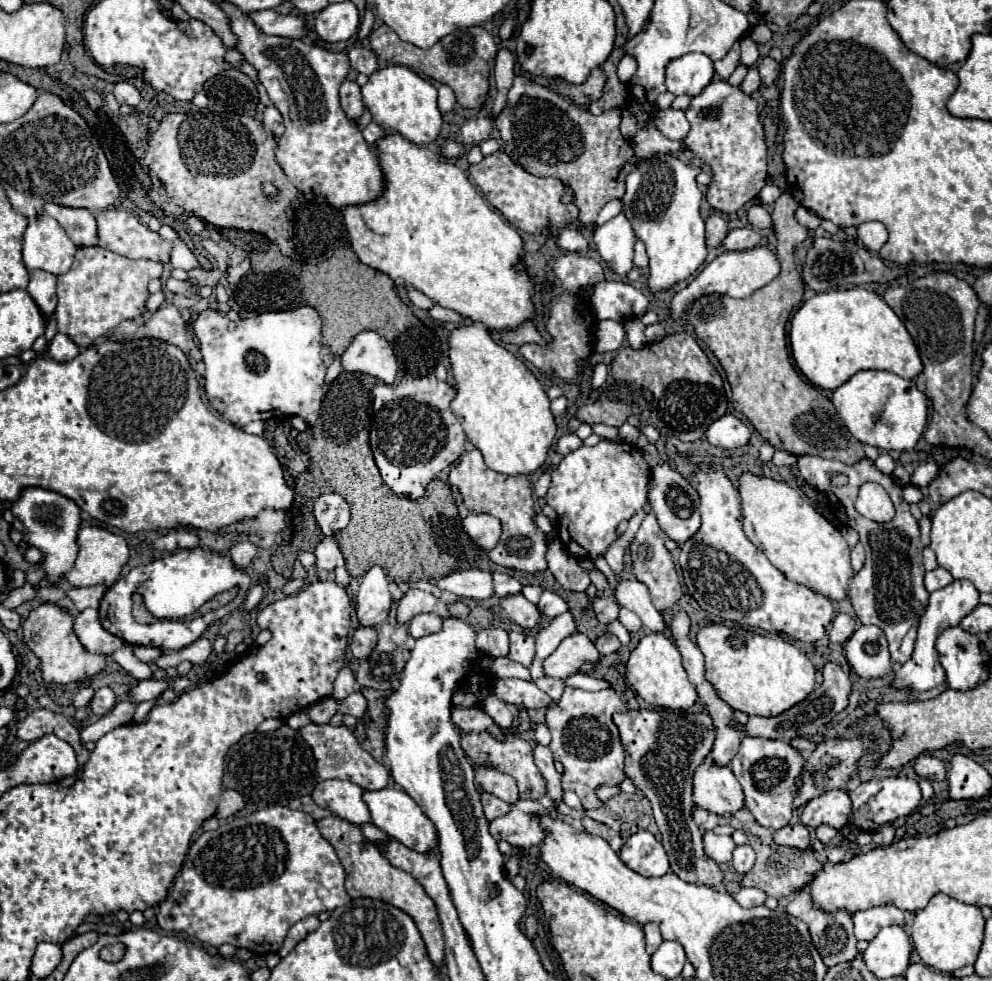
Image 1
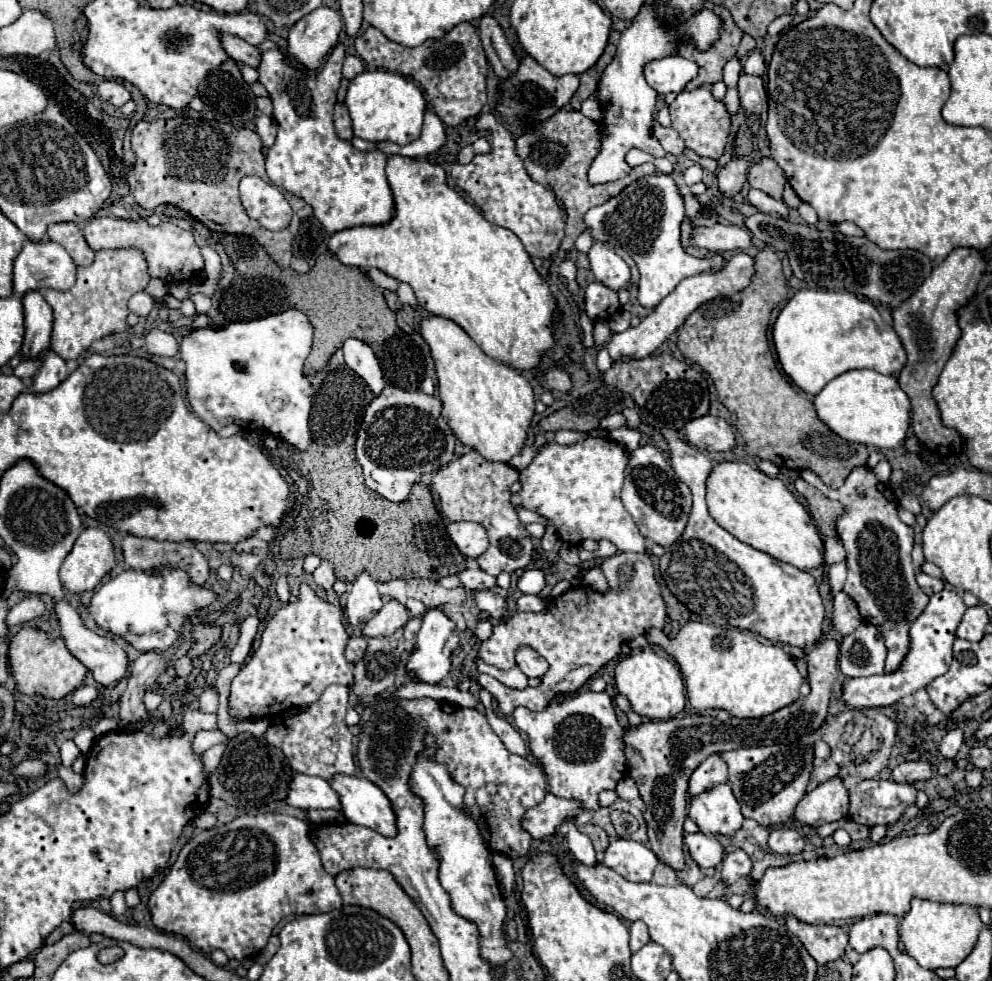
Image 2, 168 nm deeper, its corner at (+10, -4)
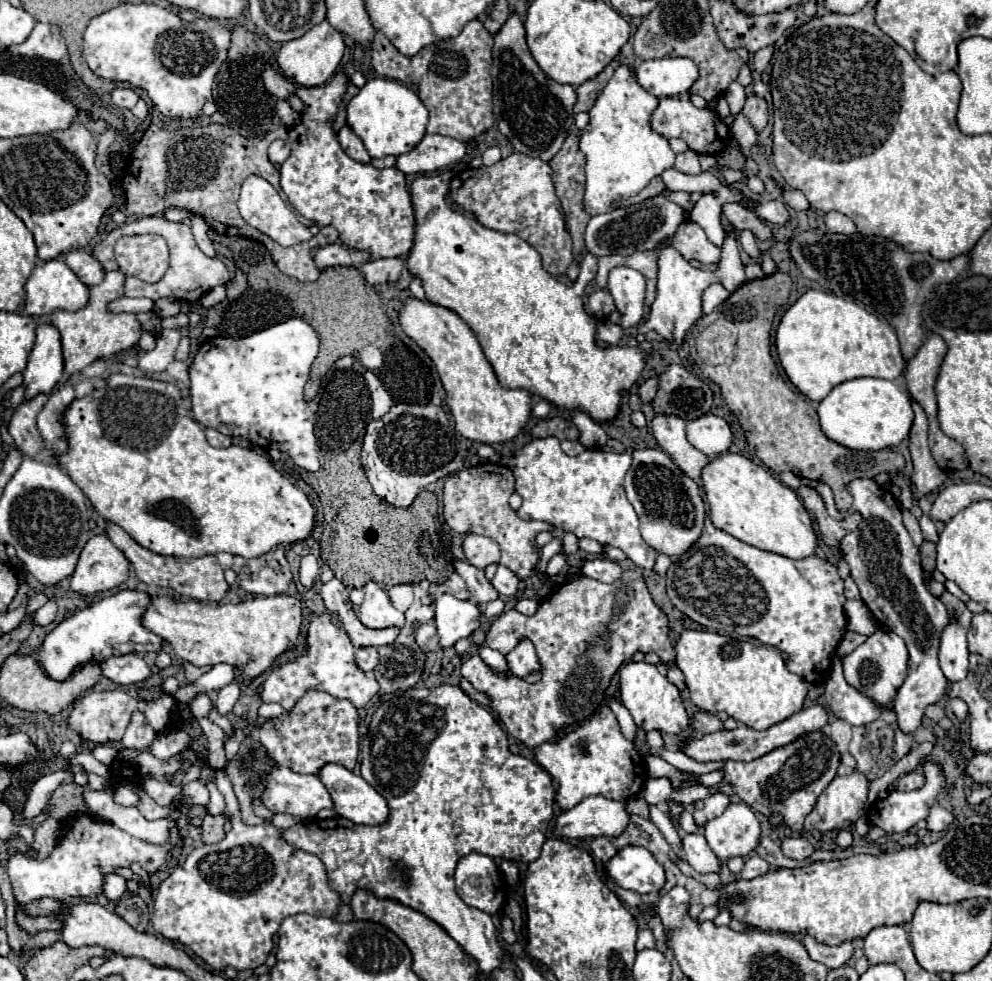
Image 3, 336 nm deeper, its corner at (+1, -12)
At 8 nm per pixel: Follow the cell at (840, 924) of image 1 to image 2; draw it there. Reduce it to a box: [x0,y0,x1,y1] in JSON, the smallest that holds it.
[785,916,847,964]

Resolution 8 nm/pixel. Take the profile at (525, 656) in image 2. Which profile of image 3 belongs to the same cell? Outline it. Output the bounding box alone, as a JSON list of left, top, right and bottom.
[506,640,542,678]

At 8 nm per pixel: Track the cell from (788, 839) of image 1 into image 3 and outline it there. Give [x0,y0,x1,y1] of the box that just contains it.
[782,836,814,860]

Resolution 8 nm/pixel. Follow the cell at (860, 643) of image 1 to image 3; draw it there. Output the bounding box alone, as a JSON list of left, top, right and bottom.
[842,630,908,706]

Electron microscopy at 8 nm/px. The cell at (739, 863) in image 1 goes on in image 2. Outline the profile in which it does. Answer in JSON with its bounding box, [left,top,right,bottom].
[721,850,753,886]

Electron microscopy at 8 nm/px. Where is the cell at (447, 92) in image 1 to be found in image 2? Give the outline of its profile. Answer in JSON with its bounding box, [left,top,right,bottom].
[377,110,447,158]

